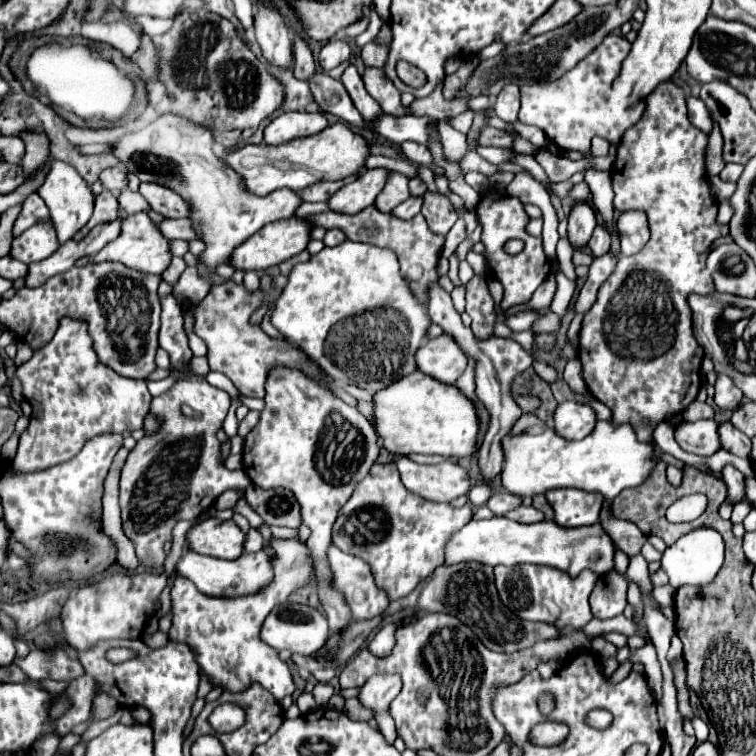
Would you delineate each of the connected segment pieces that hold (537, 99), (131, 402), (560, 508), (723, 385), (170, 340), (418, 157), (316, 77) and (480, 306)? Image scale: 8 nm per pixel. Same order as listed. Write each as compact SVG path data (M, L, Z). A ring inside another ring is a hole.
M606 35L606 39L590 53L582 63L578 63L574 69L566 71L560 79L556 81L546 81L546 83L536 83L530 87L520 87L520 123L524 125L534 125L542 129L556 147L562 151L580 151L586 159L592 157L590 151L590 139L594 135L600 135L612 143L620 141L624 131L632 127L642 111L632 111L632 115L614 115L608 111L608 95L612 81L616 79L622 61L626 59L630 51L630 43L622 35Z
M72 317L60 321L52 341L20 365L16 377L22 383L22 395L34 411L12 459L14 471L38 471L64 463L96 435L140 429L146 411L150 411L152 397L146 381L126 379L100 363L88 335L88 325Z
M554 489L546 491L546 499L554 509L554 521L558 525L578 527L598 521L604 497L574 489Z
M718 375L714 389L716 389L714 401L716 401L716 405L718 405L720 409L730 409L730 411L734 411L734 409L740 407L744 395L742 395L742 391L738 391L738 387L734 387L734 383L732 383L730 377Z
M164 295L160 299L162 305L162 327L160 327L160 347L168 351L172 367L180 369L192 357L188 347L188 337L184 333L184 317L182 307L172 295Z
M406 141L401 144L402 153L406 156L406 158L411 162L427 162L431 161L430 157L432 157L429 149L421 144Z
M314 73L308 79L308 85L314 95L314 101L324 113L332 113L352 127L358 127L358 129L366 127L366 121L354 107L352 99L348 97L348 91L340 81L332 79L328 73Z
M474 275L466 283L465 311L472 317L472 333L476 339L490 339L494 335L494 323L498 319L496 303L486 287L482 275Z

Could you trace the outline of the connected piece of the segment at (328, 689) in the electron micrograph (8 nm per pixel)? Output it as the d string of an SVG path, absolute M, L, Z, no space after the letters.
M316 683L312 695L314 695L314 699L316 699L318 705L328 705L330 697L334 695L334 687L330 683Z

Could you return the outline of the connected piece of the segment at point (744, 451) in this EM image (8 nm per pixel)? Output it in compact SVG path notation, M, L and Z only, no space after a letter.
M730 421L720 423L718 427L718 439L720 439L720 447L730 451L732 455L738 455L742 459L750 457L750 437L746 437L742 431L738 431Z

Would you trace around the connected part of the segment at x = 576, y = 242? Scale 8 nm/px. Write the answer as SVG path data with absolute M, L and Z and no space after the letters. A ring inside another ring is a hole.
M576 203L572 207L572 213L568 215L568 239L570 239L570 243L574 247L584 247L590 241L596 225L598 225L596 211L588 203Z

